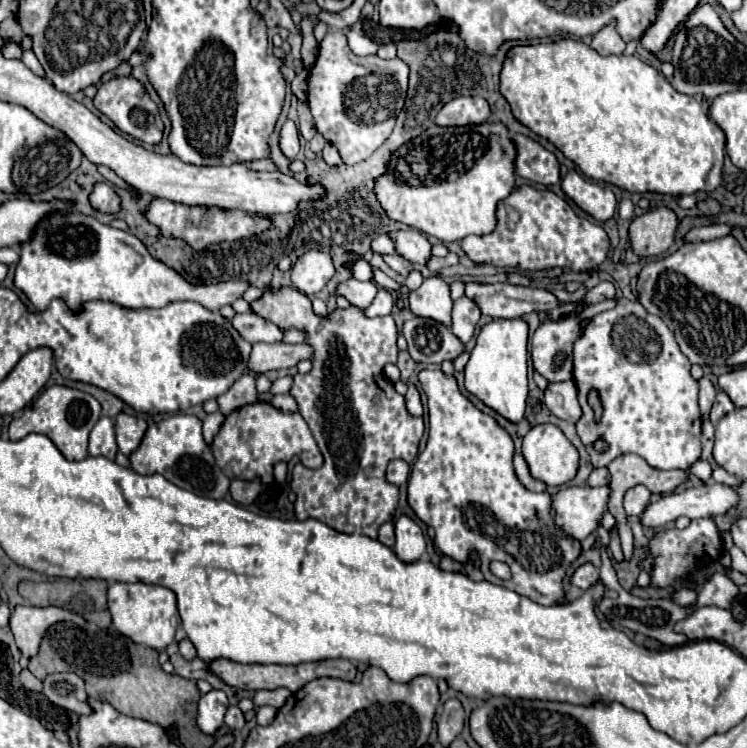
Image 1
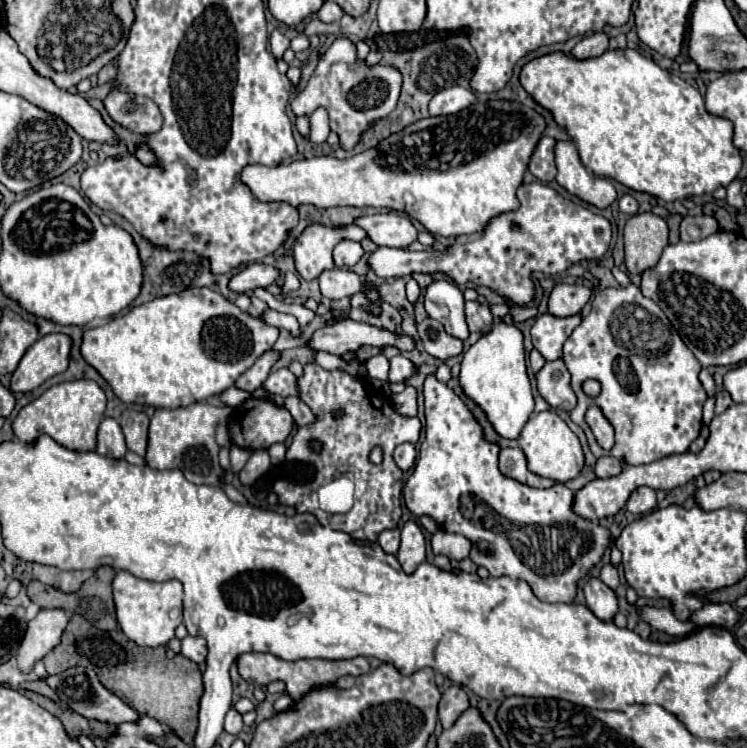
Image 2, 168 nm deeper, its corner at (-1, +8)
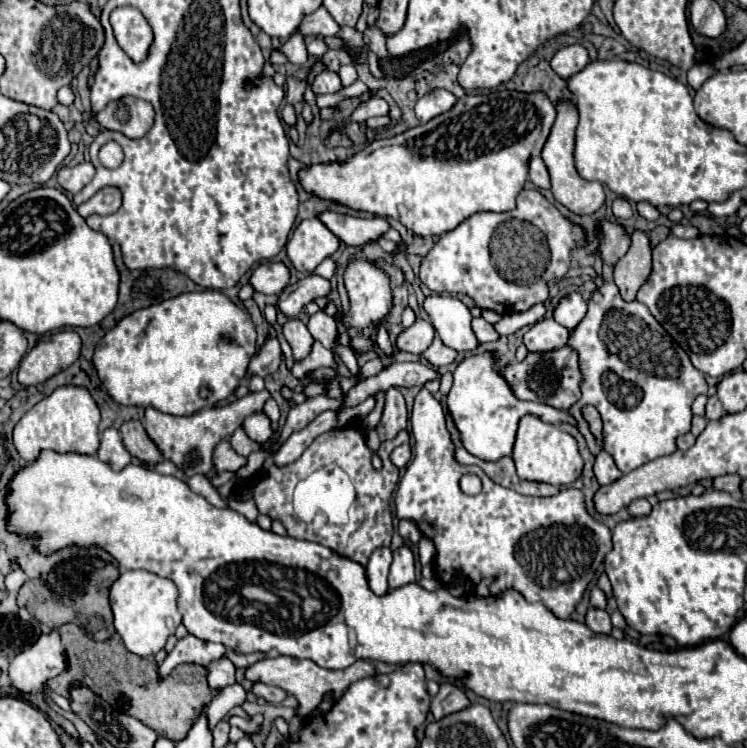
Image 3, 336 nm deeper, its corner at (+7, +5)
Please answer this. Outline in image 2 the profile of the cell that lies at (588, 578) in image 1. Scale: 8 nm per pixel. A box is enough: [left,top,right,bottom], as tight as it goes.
[583,579,617,621]

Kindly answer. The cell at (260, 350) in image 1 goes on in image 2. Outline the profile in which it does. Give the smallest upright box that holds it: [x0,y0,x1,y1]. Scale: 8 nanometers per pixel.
[311,317,415,355]

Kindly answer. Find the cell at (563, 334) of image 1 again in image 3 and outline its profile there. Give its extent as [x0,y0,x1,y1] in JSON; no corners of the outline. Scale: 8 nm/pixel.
[523,318,569,352]

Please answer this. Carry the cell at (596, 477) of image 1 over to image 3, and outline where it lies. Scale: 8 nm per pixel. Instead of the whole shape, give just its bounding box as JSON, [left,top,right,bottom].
[593,452,621,486]

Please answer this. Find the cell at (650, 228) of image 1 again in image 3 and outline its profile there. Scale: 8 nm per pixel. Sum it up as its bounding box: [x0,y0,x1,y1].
[615,230,653,300]

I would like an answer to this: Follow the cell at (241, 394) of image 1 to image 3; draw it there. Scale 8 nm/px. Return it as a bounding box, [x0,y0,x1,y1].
[247,338,281,378]

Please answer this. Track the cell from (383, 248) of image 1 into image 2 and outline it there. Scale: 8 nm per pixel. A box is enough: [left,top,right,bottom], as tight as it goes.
[293,223,365,281]

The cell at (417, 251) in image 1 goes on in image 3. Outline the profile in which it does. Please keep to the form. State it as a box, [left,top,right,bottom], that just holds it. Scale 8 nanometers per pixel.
[319,212,391,246]

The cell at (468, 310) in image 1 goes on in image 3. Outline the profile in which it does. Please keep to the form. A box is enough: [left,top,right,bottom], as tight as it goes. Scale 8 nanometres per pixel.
[471,316,499,342]

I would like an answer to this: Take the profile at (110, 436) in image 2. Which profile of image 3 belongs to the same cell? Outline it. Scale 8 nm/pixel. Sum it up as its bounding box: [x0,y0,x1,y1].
[97,428,131,470]

